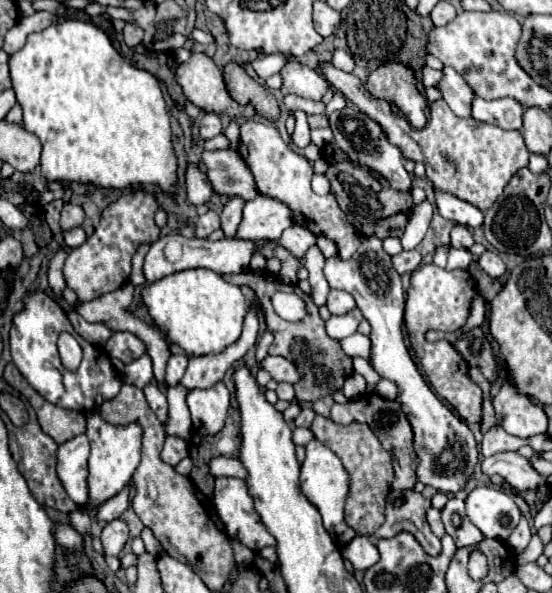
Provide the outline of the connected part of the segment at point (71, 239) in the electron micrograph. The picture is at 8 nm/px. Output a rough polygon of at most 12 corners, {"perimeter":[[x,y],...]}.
{"perimeter":[[82,227],[64,231],[64,243],[78,247],[86,241]]}

